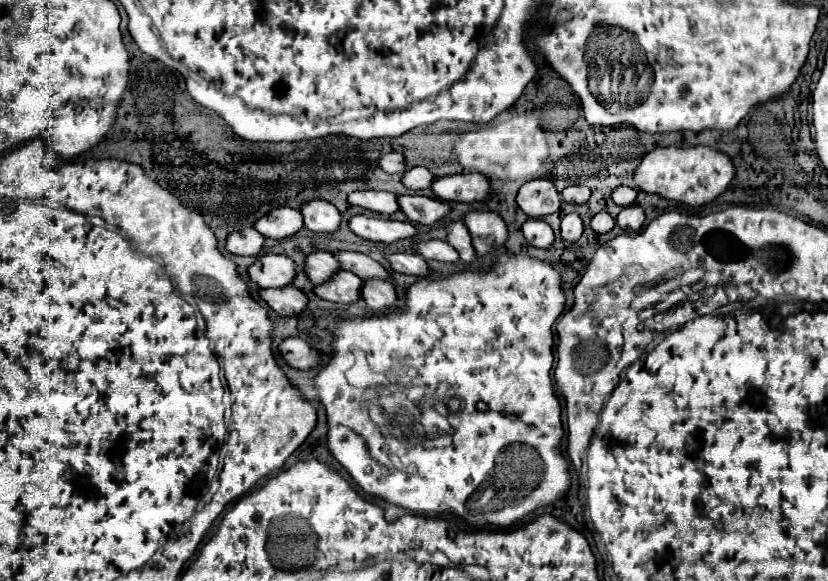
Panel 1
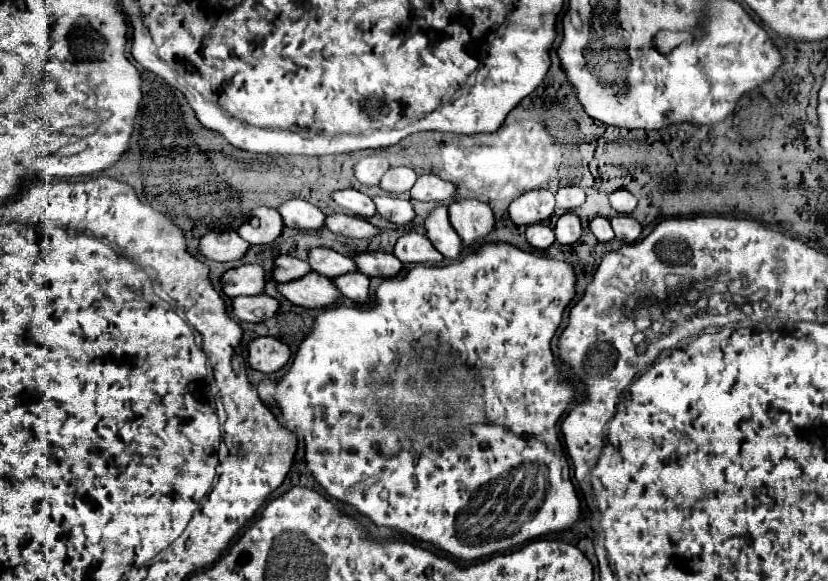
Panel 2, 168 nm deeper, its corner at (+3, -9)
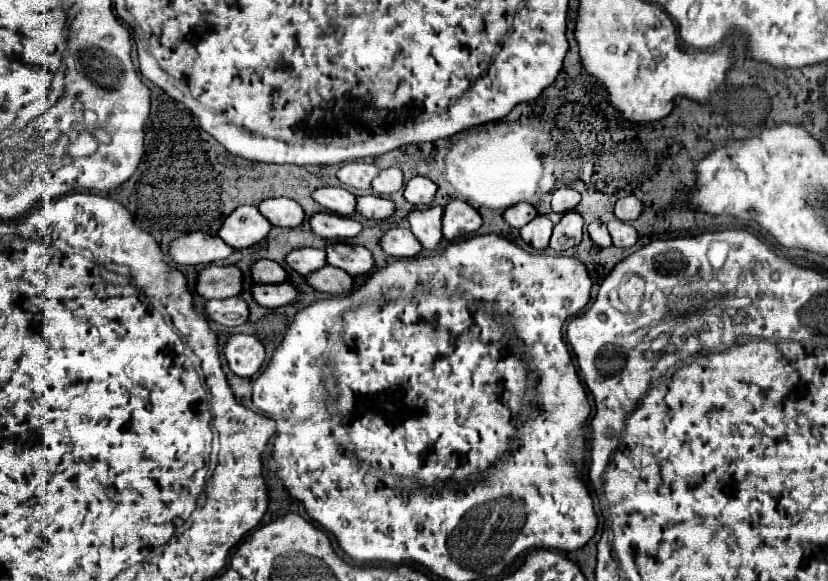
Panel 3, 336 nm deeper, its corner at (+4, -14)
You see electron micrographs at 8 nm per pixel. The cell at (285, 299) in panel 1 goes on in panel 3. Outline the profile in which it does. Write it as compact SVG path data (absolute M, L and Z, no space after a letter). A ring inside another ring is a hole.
M239 296L225 298L225 300L205 300L203 308L205 308L205 314L209 320L223 324L223 326L245 324L247 316L249 316L247 304Z

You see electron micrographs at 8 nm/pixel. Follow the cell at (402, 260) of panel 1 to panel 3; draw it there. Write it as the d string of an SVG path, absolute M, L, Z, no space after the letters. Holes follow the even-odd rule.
M327 246L325 252L327 252L327 264L345 270L351 276L365 274L365 272L369 272L373 268L371 252L367 248L363 248L363 246L351 246L351 252L347 256L337 254L333 250L333 246Z

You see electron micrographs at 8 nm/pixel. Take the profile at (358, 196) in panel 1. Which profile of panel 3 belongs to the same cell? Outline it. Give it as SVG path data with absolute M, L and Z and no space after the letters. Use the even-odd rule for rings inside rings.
M317 188L311 198L321 206L347 206L347 208L327 208L341 216L351 216L355 212L355 196L345 188Z

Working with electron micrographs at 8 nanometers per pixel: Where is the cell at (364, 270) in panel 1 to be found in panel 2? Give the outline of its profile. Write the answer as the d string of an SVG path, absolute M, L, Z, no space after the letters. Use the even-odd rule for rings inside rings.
M326 247L312 249L310 257L308 257L308 263L312 265L312 269L316 273L322 273L330 279L358 271L356 263L350 257L344 257L344 255L332 251L332 249L326 249Z

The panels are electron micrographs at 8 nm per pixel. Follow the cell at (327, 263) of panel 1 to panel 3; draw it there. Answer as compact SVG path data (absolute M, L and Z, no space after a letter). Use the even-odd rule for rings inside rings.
M257 260L255 264L251 264L249 272L251 272L251 278L259 284L279 284L287 280L283 266L271 260Z

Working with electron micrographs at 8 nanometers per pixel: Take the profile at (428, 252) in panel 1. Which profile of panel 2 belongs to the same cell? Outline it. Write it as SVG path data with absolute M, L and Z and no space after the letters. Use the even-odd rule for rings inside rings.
M406 233L398 239L394 247L394 255L402 263L442 263L442 253L420 233Z

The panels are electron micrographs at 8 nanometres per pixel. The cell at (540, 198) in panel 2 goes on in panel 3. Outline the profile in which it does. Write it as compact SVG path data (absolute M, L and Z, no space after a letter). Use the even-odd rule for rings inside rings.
M527 202L515 204L515 206L511 206L511 208L507 208L507 210L503 212L505 222L507 222L509 226L513 226L513 228L521 228L521 226L529 224L535 216L537 216L537 210L535 210L531 204L527 204Z

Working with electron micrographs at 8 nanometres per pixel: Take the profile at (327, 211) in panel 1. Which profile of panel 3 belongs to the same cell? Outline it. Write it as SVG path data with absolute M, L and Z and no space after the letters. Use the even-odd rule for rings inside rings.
M271 198L263 200L259 204L259 212L273 224L273 226L283 226L283 228L293 228L299 226L305 218L303 208L291 200L291 198Z

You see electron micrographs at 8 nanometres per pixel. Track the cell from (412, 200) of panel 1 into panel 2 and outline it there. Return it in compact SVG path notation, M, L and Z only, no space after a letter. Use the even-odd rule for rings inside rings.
M382 195L382 197L374 197L374 203L376 203L376 209L378 213L396 223L396 225L408 225L412 223L412 219L416 217L414 213L414 207L408 199L400 199L400 197L390 197L390 195Z

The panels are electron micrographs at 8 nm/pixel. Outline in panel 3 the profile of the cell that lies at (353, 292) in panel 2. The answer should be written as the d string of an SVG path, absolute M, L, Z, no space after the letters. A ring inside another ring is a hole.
M329 264L319 270L313 270L305 278L307 278L307 284L313 286L315 290L329 292L329 294L343 294L343 292L349 292L353 286L353 280L345 270L339 270Z

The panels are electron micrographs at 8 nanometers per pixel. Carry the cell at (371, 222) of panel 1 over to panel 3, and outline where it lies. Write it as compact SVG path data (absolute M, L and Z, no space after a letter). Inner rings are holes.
M329 212L313 214L309 224L311 230L321 238L353 238L361 232L361 224L357 220Z

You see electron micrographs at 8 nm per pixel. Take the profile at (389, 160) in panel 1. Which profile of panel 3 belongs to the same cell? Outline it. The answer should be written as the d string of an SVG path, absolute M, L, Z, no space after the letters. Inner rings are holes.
M347 162L345 166L341 166L337 170L337 178L343 184L365 184L367 190L371 188L371 180L375 178L375 174L379 174L379 168L375 164L367 164L367 162Z

